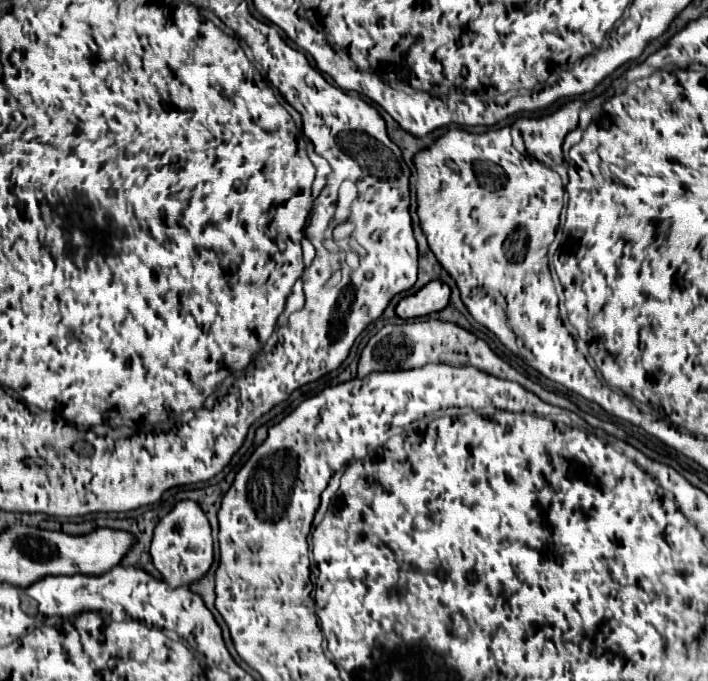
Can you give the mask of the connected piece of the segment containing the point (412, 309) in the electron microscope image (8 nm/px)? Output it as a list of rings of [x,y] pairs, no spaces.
[[[433,280],[427,286],[423,286],[417,294],[403,298],[395,312],[399,318],[417,318],[417,316],[427,316],[433,312],[441,312],[449,304],[451,288],[445,282]]]

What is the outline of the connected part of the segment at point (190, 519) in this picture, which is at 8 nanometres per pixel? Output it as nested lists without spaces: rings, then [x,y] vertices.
[[[181,500],[165,518],[161,518],[151,542],[151,558],[153,558],[153,566],[159,570],[159,574],[169,584],[169,588],[189,586],[201,580],[205,572],[209,572],[213,564],[211,526],[197,502]]]

